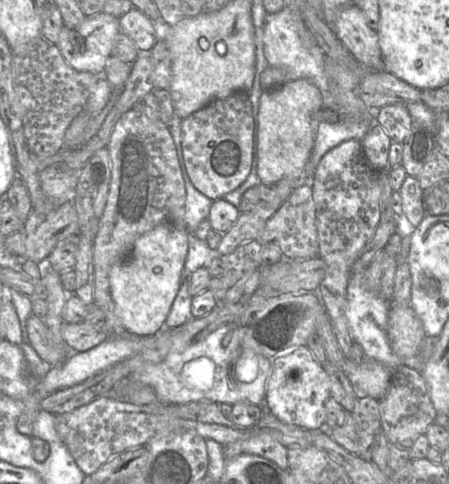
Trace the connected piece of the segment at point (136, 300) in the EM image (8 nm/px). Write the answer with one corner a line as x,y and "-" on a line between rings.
161,223
134,242
126,259
109,271
115,313
127,335
150,336
161,330
181,285
188,252
188,231
171,223

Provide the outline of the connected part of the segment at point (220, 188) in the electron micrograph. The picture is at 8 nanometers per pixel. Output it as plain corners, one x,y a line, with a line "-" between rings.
249,92
215,99
181,121
182,153
195,188
215,200
239,187
252,165
254,117

